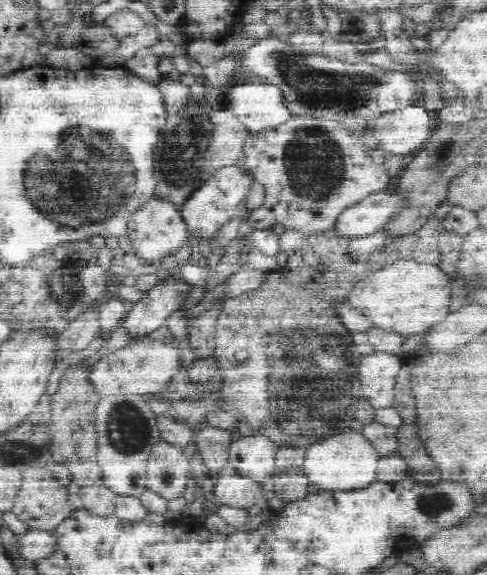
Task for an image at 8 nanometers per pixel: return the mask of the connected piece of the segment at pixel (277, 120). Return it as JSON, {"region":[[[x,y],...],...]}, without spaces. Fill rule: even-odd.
{"region":[[[242,84],[235,86],[230,91],[230,109],[234,113],[236,120],[248,131],[250,137],[261,137],[269,130],[277,129],[284,125],[294,115],[288,105],[286,105],[286,94],[275,84]]]}

